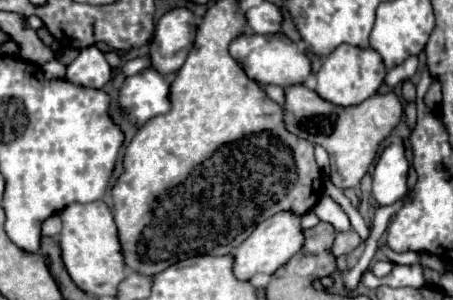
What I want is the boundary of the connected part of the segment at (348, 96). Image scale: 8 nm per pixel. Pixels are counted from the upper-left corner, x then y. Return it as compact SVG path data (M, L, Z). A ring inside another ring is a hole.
M340 45L322 63L322 67L316 75L318 87L314 91L322 99L326 99L334 105L350 107L350 105L360 105L362 101L372 97L378 91L378 87L384 83L384 77L386 77L386 67L384 67L380 55L374 49L370 49L370 47L358 49L354 45Z

